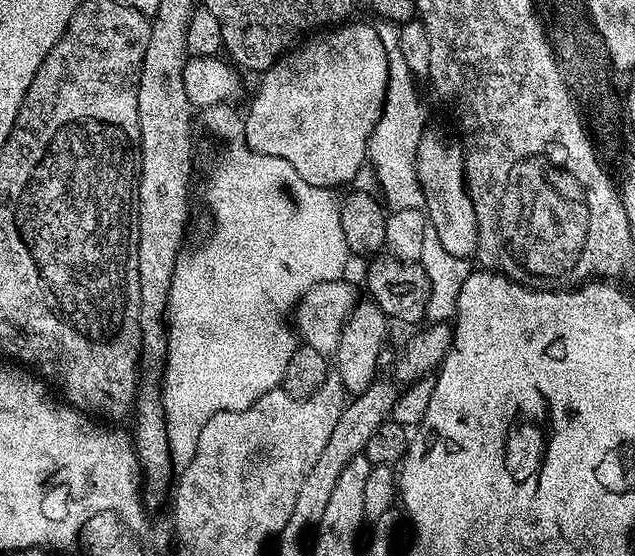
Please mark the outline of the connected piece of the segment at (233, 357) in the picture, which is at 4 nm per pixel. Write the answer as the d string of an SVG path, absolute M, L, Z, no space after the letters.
M219 104L213 108L203 109L204 124L216 136L221 136L228 145L224 148L224 153L216 160L216 165L212 168L212 173L208 176L208 181L204 184L204 204L208 207L208 212L212 215L212 233L208 236L208 241L201 248L196 248L192 253L185 255L179 261L174 270L174 282L170 282L170 298L168 299L168 357L164 360L162 369L162 387L160 390L160 400L164 403L164 417L166 418L166 434L168 435L168 445L172 455L172 467L182 470L194 458L196 447L198 446L198 434L202 434L202 426L214 414L219 412L241 412L246 410L262 394L270 390L280 388L283 382L283 375L286 374L286 366L290 362L291 355L294 354L298 345L298 336L290 323L297 301L304 296L306 290L310 290L314 285L331 280L341 279L345 275L344 267L350 260L350 253L347 248L346 238L343 237L342 224L339 221L339 210L341 201L337 193L330 188L319 188L310 186L302 182L302 178L286 162L286 158L274 158L273 156L263 156L252 151L246 143L246 124L238 113L228 104Z

